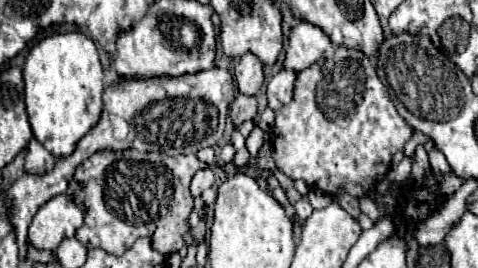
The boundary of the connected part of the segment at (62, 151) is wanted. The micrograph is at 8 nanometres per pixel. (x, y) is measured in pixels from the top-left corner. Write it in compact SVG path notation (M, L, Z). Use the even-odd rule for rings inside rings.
M52 34L38 42L24 64L24 100L34 138L54 156L66 158L102 114L102 64L94 42L80 34Z

